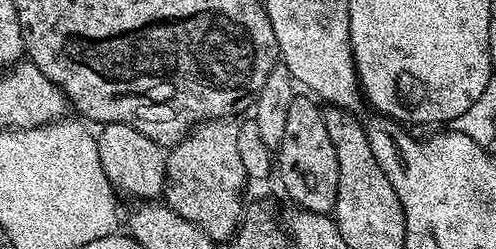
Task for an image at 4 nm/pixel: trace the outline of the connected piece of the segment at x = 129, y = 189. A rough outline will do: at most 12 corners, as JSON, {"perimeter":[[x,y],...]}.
{"perimeter":[[129,125],[97,135],[101,169],[120,196],[158,200],[164,148]]}

